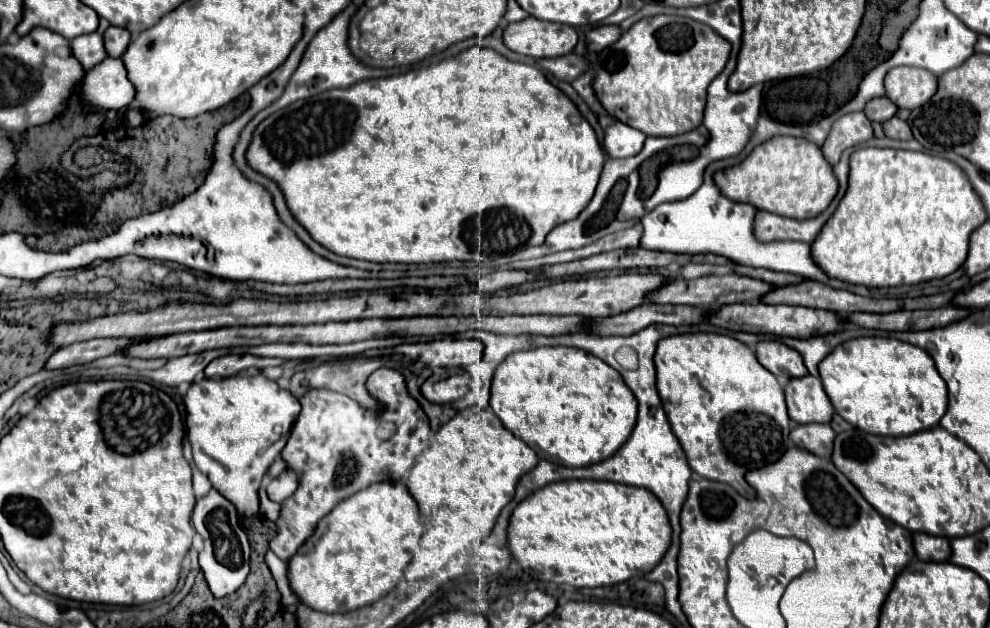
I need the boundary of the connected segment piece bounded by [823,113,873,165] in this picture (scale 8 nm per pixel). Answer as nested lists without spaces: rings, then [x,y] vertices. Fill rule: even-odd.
[[[847,113],[833,123],[833,129],[823,145],[823,153],[831,165],[839,163],[839,157],[845,149],[855,147],[873,137],[871,121],[865,113]]]

